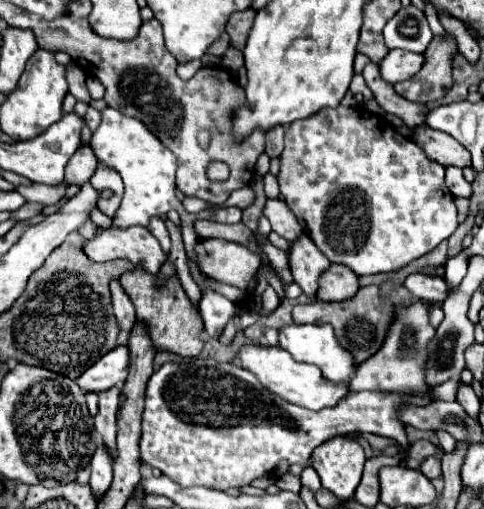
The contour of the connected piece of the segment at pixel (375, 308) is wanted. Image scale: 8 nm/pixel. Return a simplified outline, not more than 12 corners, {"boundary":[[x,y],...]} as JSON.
{"boundary":[[377,285],[341,303],[295,305],[295,323],[329,323],[361,365],[381,349],[405,285]]}

